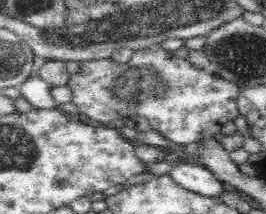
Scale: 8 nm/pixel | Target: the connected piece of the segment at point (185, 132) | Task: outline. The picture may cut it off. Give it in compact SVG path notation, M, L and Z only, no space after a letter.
M160 44L134 51L132 59L122 65L112 58L82 61L80 71L70 75L67 86L72 91L70 108L78 107L82 115L94 122L144 115L151 129L178 145L213 139L220 135L224 123L240 116L237 107L240 88L236 83L191 66L188 59L174 57Z

